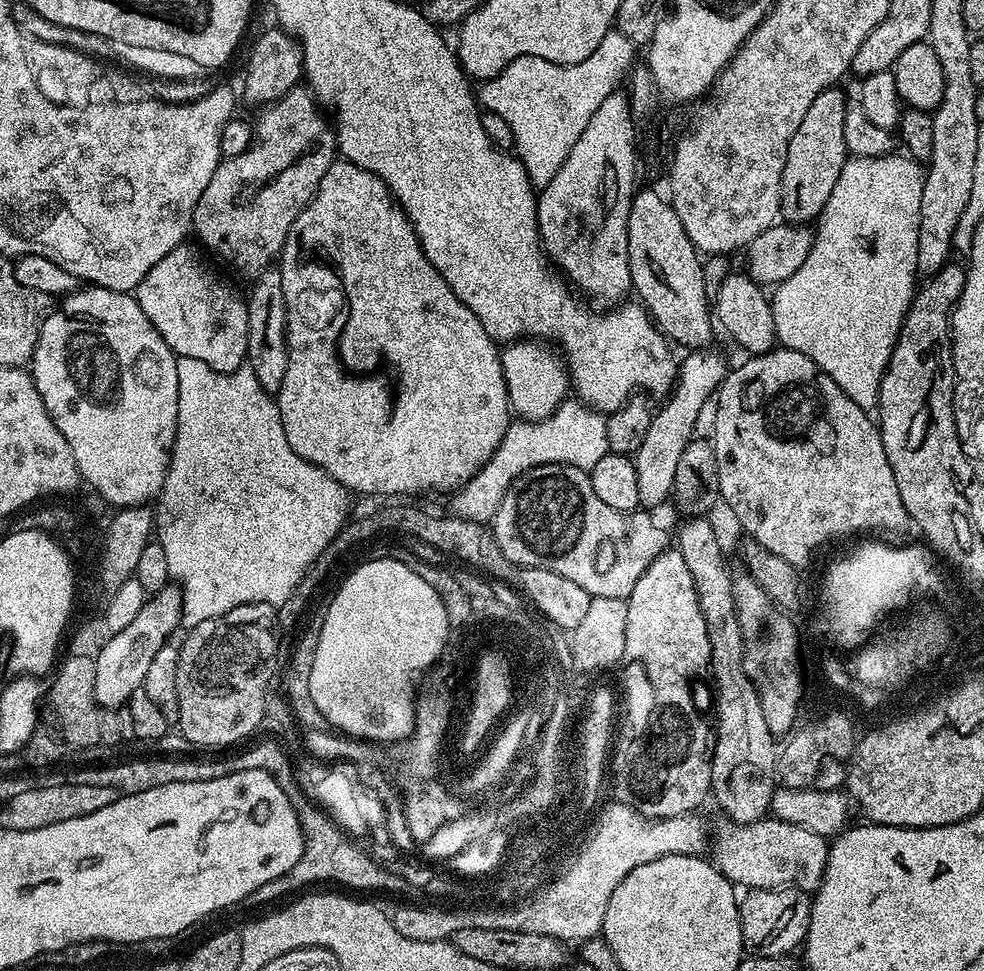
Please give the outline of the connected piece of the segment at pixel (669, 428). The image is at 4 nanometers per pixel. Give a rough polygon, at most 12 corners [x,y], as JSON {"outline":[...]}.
{"outline":[[713,350],[681,359],[634,454],[645,509],[668,504],[678,458],[730,371]]}

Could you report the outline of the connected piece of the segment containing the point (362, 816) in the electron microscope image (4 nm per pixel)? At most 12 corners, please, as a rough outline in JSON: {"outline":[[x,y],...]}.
{"outline":[[357,766],[295,769],[303,792],[377,853],[393,847],[389,809]]}

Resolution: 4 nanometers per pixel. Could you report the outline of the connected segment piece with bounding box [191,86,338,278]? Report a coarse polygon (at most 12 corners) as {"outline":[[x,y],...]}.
{"outline":[[307,87],[254,123],[192,212],[248,278],[279,257],[338,156]]}

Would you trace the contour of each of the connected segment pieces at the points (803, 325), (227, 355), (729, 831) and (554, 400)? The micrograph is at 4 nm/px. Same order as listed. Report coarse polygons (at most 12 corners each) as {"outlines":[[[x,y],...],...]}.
{"outlines":[[[852,156],[771,297],[860,408],[918,291],[924,172]],[[189,246],[135,298],[177,356],[237,372],[248,305]],[[722,819],[710,852],[733,885],[815,890],[829,841],[785,820]],[[536,342],[500,352],[508,403],[528,422],[565,403],[568,374]]]}

